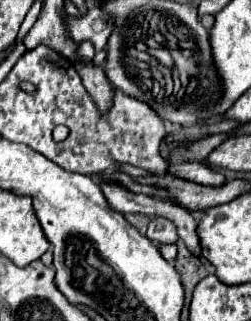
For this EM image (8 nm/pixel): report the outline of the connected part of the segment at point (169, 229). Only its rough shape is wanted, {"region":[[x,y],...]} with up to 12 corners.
{"region":[[151,217],[147,237],[175,243],[177,227],[171,219]]}

